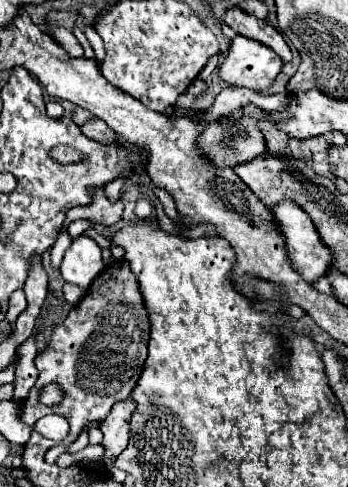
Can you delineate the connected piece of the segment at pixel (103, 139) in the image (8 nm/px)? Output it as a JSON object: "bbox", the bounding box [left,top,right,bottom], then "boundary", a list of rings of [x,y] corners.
{"bbox":[80,119,116,143],"boundary":[[[88,119],[80,131],[90,137],[90,139],[96,139],[100,143],[116,143],[116,137],[114,137],[114,131],[108,129],[108,125],[104,121],[98,121],[98,119]]]}

